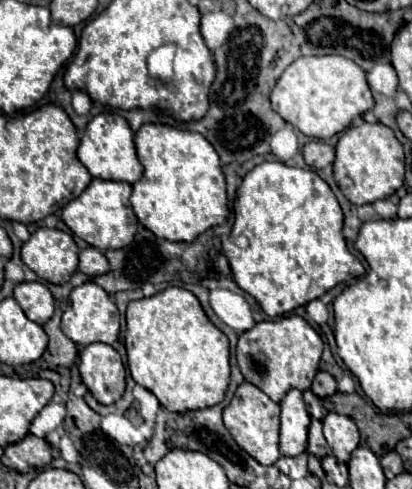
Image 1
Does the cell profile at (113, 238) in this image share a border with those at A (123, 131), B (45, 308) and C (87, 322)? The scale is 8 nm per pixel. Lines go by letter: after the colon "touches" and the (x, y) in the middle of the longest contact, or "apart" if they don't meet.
A: touches (112, 180)
B: apart
C: apart

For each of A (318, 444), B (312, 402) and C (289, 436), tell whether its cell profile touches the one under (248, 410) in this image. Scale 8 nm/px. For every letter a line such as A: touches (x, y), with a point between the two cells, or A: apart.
A: apart
B: apart
C: touches (278, 429)

